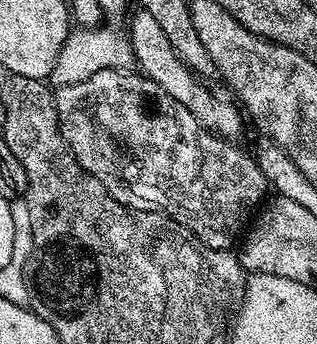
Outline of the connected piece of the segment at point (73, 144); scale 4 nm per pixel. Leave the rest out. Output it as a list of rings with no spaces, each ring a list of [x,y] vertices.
[[[124,68],[99,70],[81,82],[55,87],[62,140],[66,140],[76,162],[82,164],[90,176],[104,183],[119,202],[167,212],[203,245],[215,250],[229,249],[233,245],[231,242],[237,241],[238,235],[253,217],[254,211],[265,201],[264,173],[255,157],[249,151],[247,154],[239,150],[231,141],[205,130],[182,104],[164,92],[154,80],[140,72],[128,73],[132,72]]]

